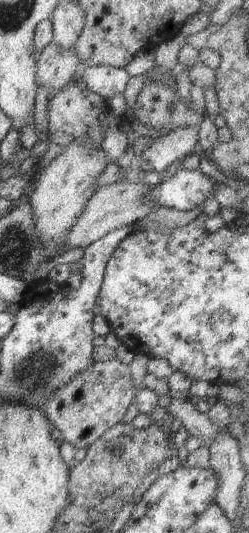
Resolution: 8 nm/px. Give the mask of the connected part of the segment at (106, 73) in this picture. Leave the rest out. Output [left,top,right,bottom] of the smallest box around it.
[77,63,130,101]

